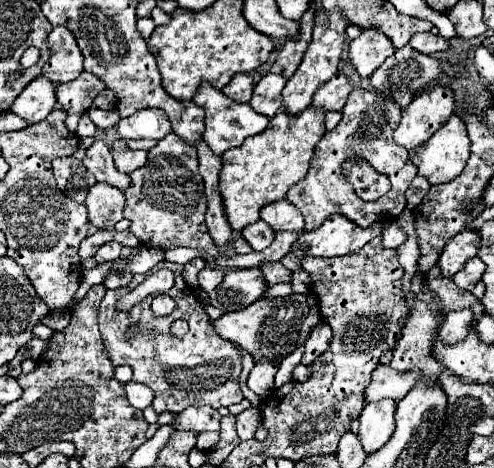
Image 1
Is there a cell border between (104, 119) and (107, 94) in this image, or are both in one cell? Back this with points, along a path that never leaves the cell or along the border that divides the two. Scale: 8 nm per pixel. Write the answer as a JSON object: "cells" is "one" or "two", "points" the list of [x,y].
{"cells":"two","points":[[91,108],[100,108],[101,110],[114,109]]}

